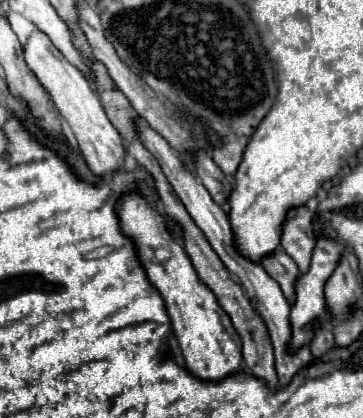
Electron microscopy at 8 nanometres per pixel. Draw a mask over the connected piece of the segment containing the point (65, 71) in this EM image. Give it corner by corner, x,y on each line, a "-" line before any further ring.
36,30
24,44
24,60
26,60
28,68
34,72
34,76
38,78
38,82
52,96
62,118
72,128
90,170
96,176
104,176
104,174
112,174
118,168
122,168
124,166
124,148
122,148
118,130
110,124
110,120
100,104
98,94
90,86
90,82
80,74
80,70
76,70
76,66
72,66
60,54
60,50
56,50
56,46
50,42
50,38
40,30

